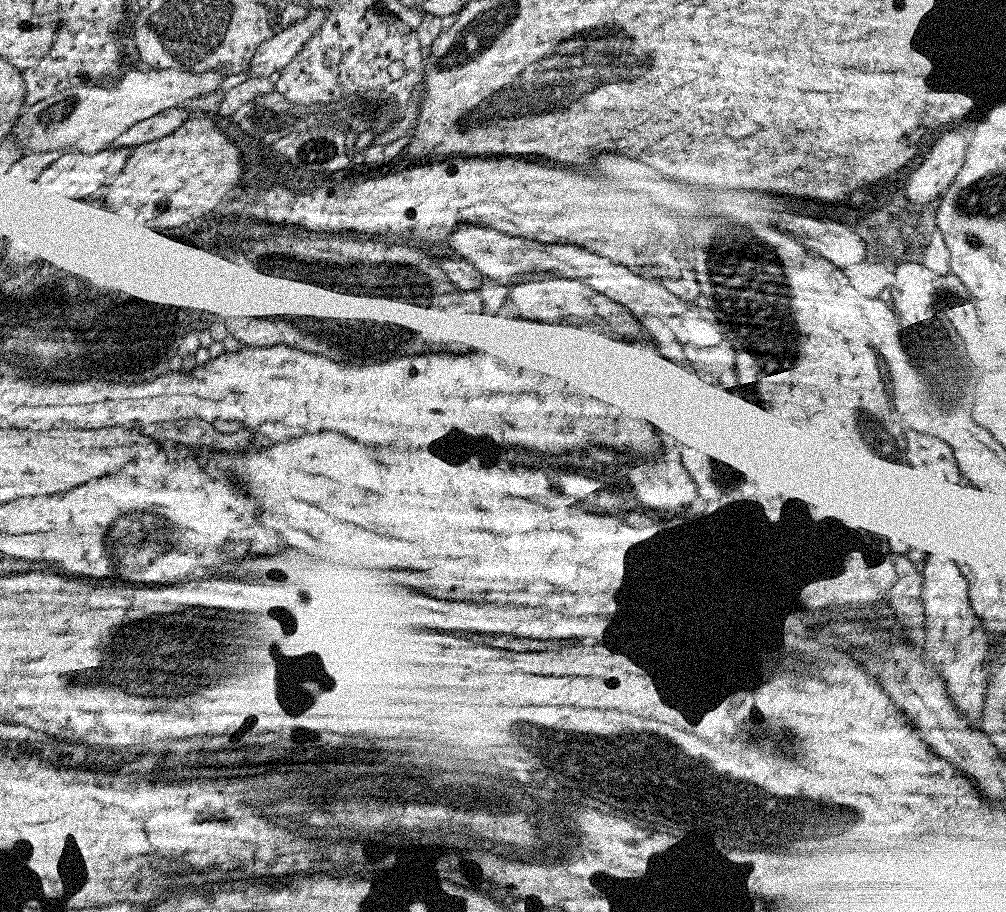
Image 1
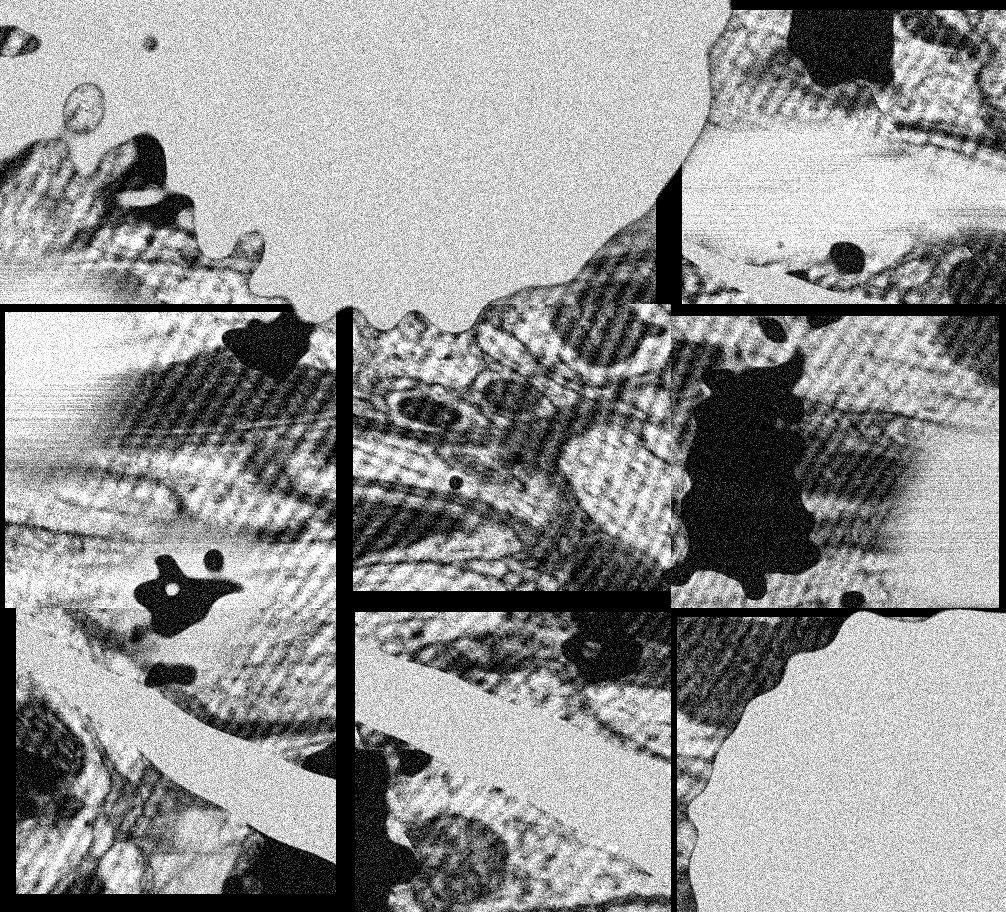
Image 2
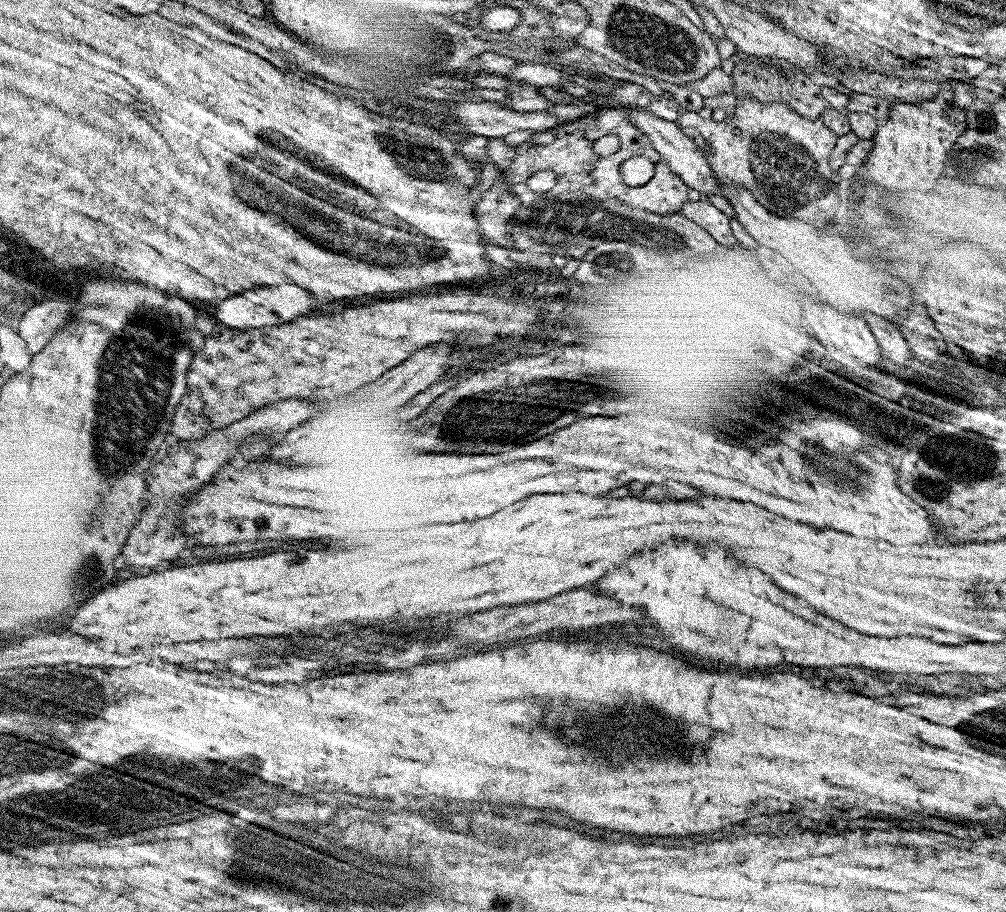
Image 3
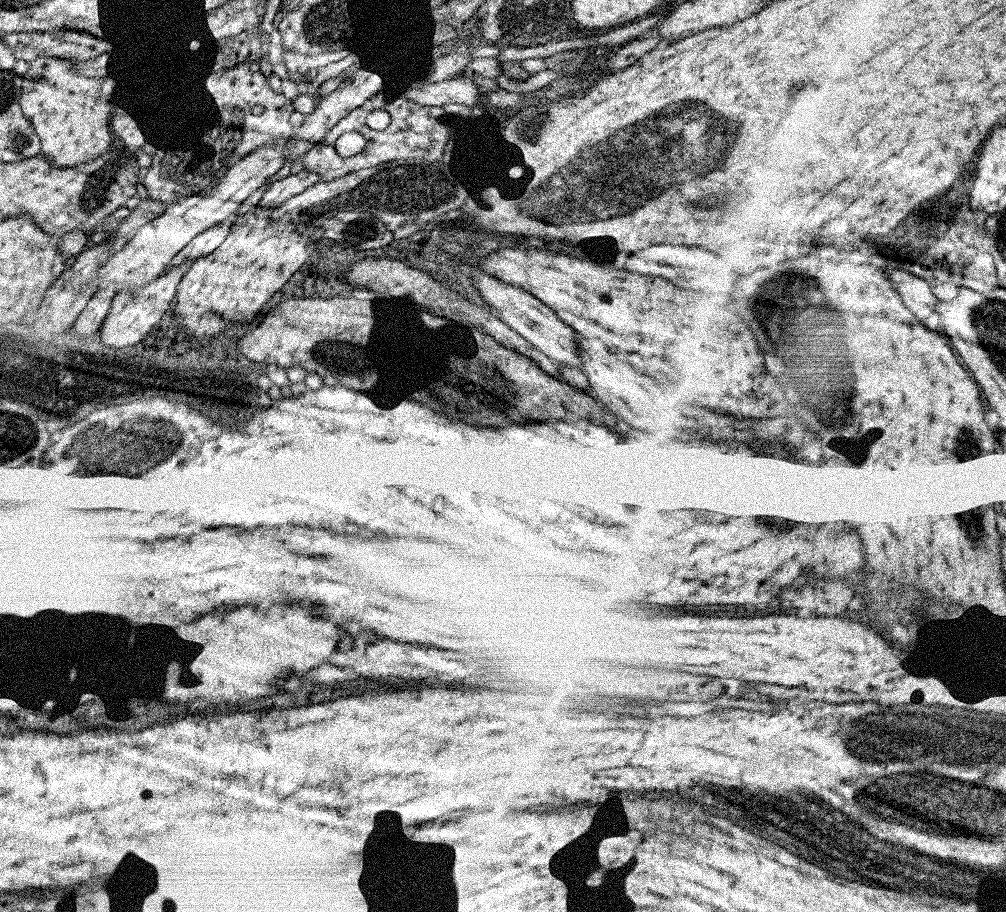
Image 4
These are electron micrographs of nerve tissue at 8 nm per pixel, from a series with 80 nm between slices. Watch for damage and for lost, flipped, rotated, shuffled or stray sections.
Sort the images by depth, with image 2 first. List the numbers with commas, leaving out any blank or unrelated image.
2, 1, 3, 4

